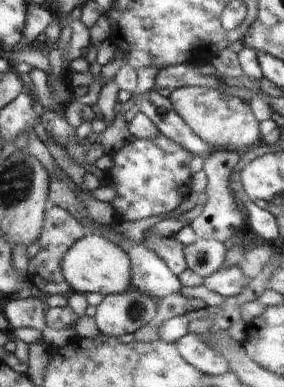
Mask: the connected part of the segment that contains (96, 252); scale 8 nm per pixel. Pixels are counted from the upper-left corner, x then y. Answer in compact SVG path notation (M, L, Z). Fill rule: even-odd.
M87 233L69 254L65 254L65 262L61 262L61 270L65 270L65 278L69 278L69 287L74 293L95 292L104 296L123 294L129 288L131 278L131 262L129 256L111 240L98 234Z

